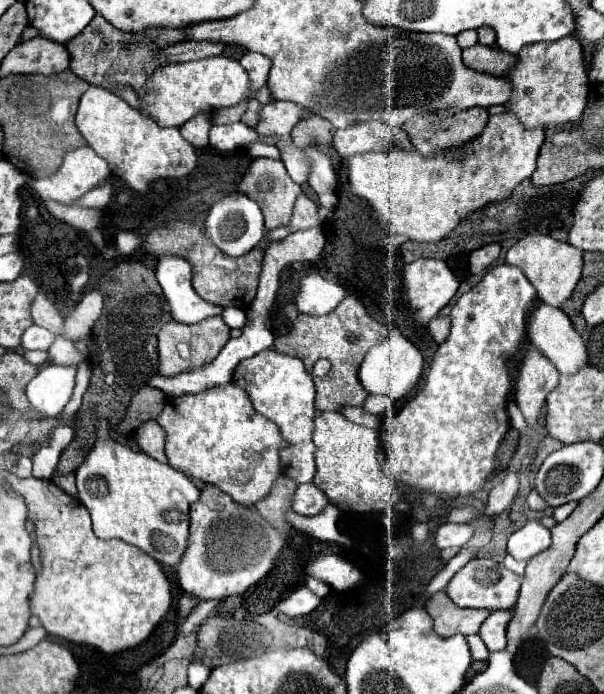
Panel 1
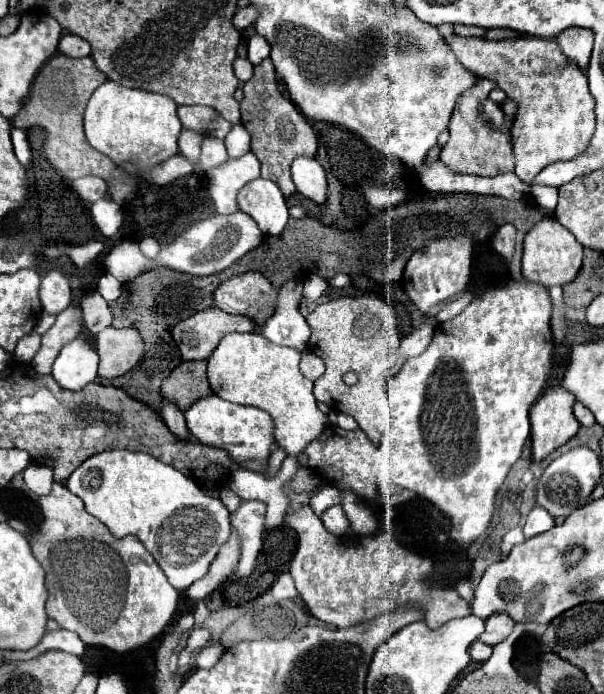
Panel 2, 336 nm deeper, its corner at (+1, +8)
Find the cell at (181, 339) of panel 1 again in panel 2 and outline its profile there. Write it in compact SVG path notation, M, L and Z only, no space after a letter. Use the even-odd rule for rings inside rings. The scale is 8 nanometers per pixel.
M208 308L178 322L172 338L184 360L206 360L224 334L252 332L254 322L246 316L230 316L220 308Z

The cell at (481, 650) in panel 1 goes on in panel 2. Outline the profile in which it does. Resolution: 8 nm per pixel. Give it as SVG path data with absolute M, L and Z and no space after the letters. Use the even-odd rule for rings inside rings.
M476 640L476 642L468 648L468 652L470 652L472 660L476 660L476 662L486 662L486 660L490 658L490 654L492 654L492 646Z

